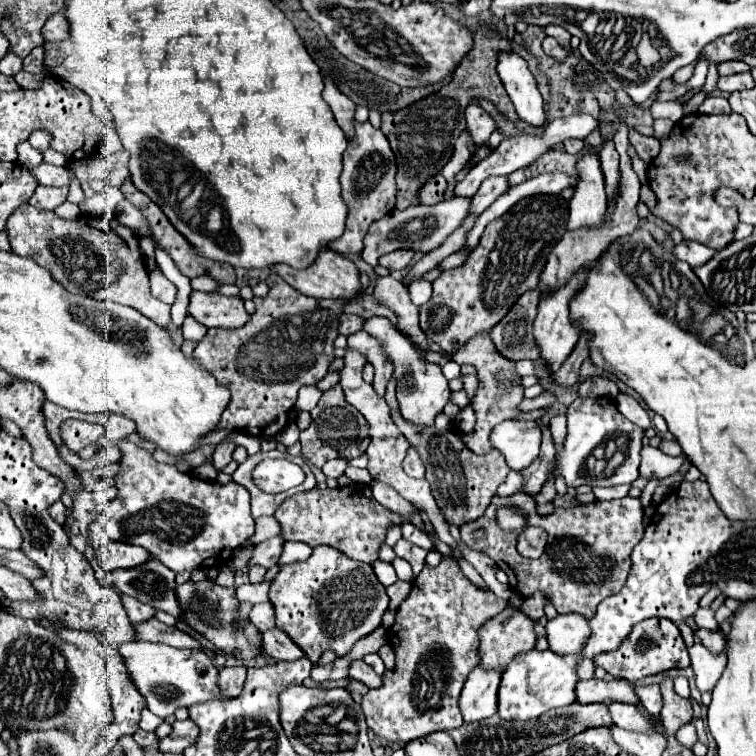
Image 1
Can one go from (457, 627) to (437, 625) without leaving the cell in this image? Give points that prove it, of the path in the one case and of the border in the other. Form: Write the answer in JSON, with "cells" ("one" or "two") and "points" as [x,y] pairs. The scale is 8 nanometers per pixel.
{"cells":"one","points":[[447,626]]}

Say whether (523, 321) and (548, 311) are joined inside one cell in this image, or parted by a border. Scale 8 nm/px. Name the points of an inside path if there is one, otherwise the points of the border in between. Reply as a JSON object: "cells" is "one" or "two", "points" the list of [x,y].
{"cells":"two","points":[[540,357],[539,349],[536,349],[535,339],[532,337],[532,331],[533,322],[535,321],[538,312],[538,305],[541,300]]}

